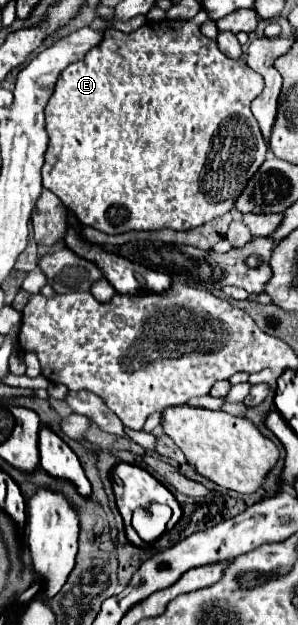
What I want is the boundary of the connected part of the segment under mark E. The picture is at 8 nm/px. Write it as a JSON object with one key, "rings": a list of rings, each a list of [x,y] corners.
{"rings":[[[173,19],[149,21],[149,23],[145,23],[143,27],[139,27],[137,31],[133,31],[133,33],[123,33],[123,31],[117,31],[117,29],[105,29],[103,33],[105,33],[105,35],[103,35],[103,41],[101,41],[99,45],[95,45],[81,61],[71,63],[71,65],[61,73],[61,77],[59,77],[59,81],[57,81],[57,85],[55,85],[55,91],[53,91],[53,95],[51,95],[51,99],[49,99],[47,107],[45,107],[45,131],[47,131],[47,135],[49,135],[49,145],[47,145],[47,151],[45,151],[43,187],[51,189],[51,191],[63,201],[63,205],[65,205],[75,217],[79,217],[79,221],[81,221],[83,225],[95,227],[95,229],[99,229],[99,231],[103,231],[103,233],[111,233],[111,235],[125,233],[125,231],[139,231],[139,229],[143,229],[143,231],[149,231],[149,229],[165,229],[165,227],[177,229],[177,231],[187,231],[187,229],[199,227],[199,225],[203,225],[203,223],[207,223],[207,221],[211,221],[211,219],[215,219],[215,217],[219,217],[219,215],[223,215],[223,213],[229,213],[229,211],[235,207],[235,201],[239,199],[239,195],[241,195],[241,191],[245,189],[247,181],[249,181],[249,179],[255,175],[255,171],[263,165],[265,155],[267,155],[267,151],[269,151],[269,147],[265,145],[263,135],[261,135],[261,131],[259,131],[259,123],[257,123],[257,119],[253,117],[253,113],[251,113],[251,109],[249,109],[251,101],[263,91],[263,79],[261,79],[261,75],[259,75],[257,71],[253,71],[253,69],[245,63],[245,59],[231,59],[231,57],[223,55],[223,53],[219,51],[217,43],[215,43],[213,39],[207,39],[207,37],[199,31],[199,25],[193,23],[193,19],[191,19],[191,21],[179,21],[179,19],[177,19],[177,21],[173,21]]]}

